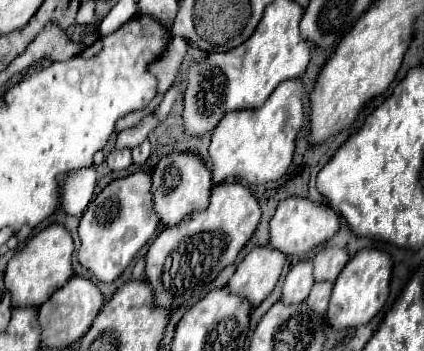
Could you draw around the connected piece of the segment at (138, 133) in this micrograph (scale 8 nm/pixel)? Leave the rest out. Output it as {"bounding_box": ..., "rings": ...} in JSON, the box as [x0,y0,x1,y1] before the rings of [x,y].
{"bounding_box":[117,115,159,149],"rings":[[[155,115],[143,117],[135,127],[125,129],[125,131],[121,131],[121,133],[117,135],[117,149],[123,149],[123,147],[133,149],[133,147],[141,145],[157,125],[159,125],[159,119],[157,119]]]}

